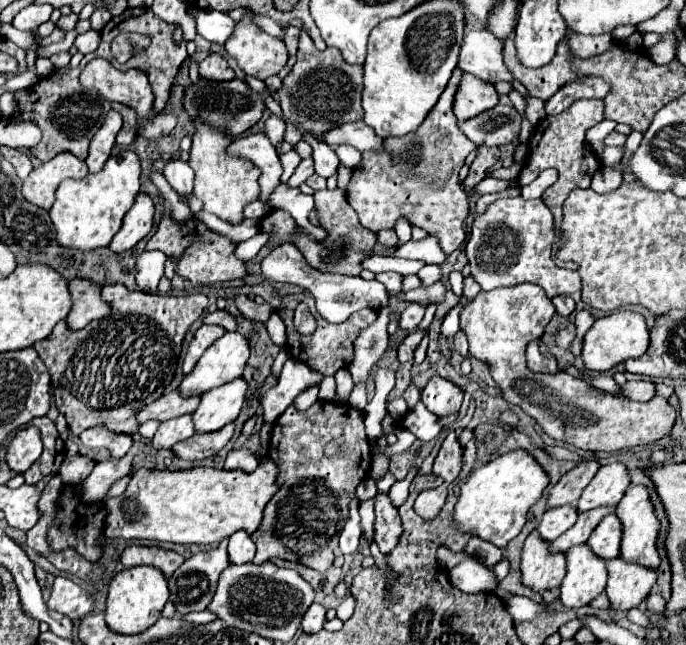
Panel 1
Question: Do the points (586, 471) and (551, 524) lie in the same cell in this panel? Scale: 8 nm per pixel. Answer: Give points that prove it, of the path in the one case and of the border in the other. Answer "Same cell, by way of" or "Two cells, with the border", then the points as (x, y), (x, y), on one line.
Two cells, with the border (547, 508), (557, 508), (558, 506), (565, 506), (568, 504), (576, 505)

